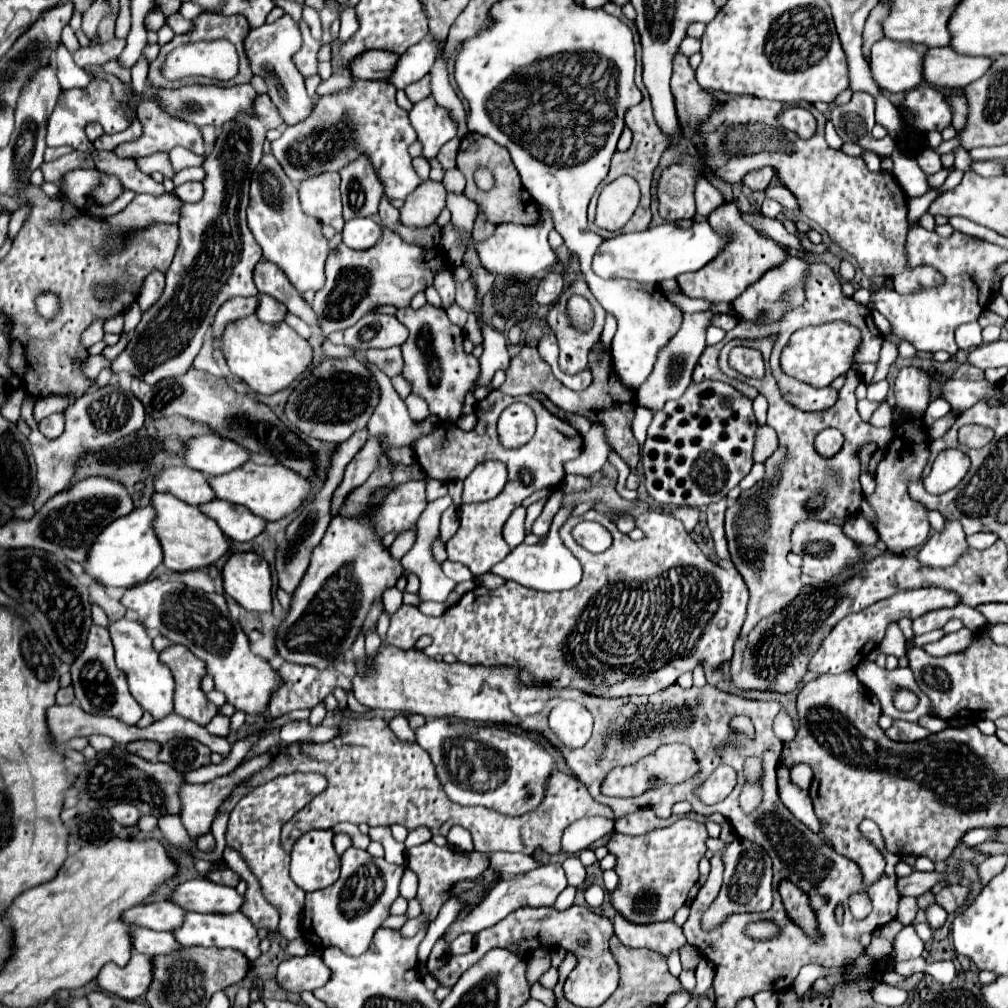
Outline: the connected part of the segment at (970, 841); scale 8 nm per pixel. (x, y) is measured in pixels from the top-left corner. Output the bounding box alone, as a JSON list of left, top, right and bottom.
[962,828,992,846]

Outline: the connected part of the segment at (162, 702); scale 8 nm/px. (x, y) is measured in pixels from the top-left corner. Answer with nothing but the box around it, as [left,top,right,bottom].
[108,618,174,722]

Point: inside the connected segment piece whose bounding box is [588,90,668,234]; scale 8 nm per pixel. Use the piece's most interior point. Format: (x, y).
(640, 160)

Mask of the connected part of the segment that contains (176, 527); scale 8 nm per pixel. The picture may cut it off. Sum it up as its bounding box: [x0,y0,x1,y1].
[150,492,232,572]

